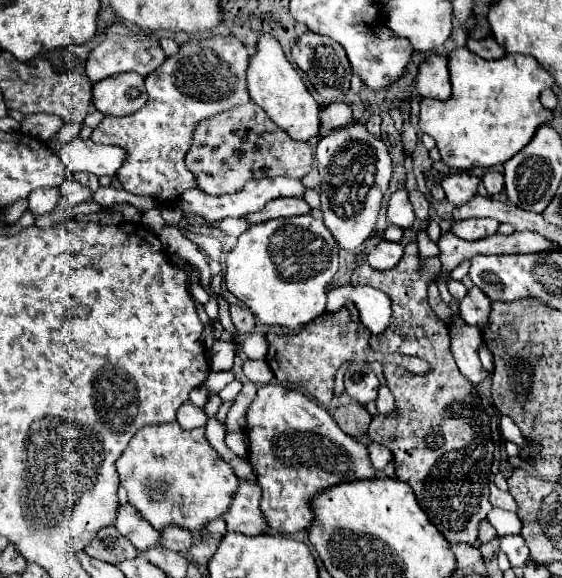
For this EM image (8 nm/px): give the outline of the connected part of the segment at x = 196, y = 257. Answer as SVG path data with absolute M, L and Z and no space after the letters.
M164 225L162 231L158 233L158 239L162 241L162 245L164 245L164 249L166 249L168 253L180 255L182 259L186 259L188 263L192 263L192 265L198 269L203 288L212 296L210 288L212 275L208 261L206 261L204 255L200 255L196 243L190 241L190 239L180 231L180 227L174 227L174 225Z

